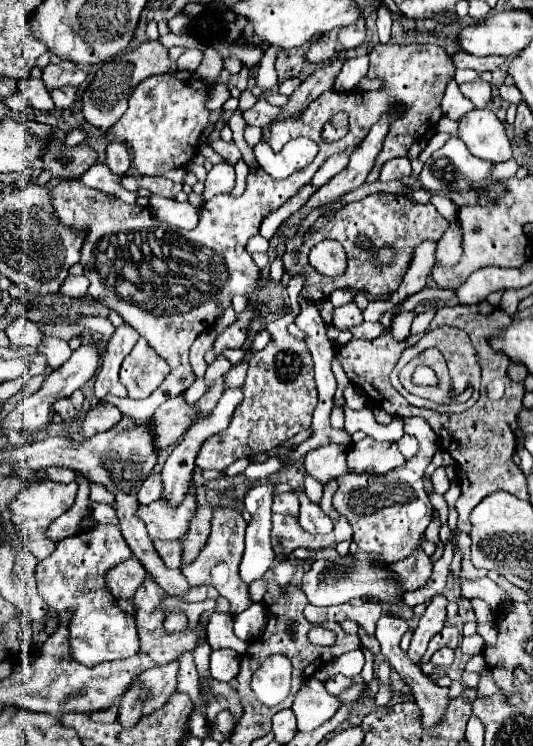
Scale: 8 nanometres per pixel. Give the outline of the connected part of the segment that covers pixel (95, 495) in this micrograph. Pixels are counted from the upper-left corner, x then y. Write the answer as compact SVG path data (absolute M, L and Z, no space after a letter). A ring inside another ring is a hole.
M90 484L90 500L92 502L104 502L104 504L114 504L114 495L108 492L106 488L98 486L98 484Z

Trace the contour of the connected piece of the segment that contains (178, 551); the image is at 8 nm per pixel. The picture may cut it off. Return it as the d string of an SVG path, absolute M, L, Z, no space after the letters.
M154 540L154 548L164 560L168 568L180 568L180 558L182 558L182 548L178 542L164 542L164 540Z

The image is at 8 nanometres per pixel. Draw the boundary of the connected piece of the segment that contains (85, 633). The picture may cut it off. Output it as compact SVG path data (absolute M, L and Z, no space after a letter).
M98 524L88 532L64 538L56 550L36 566L36 586L42 600L56 614L70 610L70 654L76 662L98 666L108 660L130 658L138 652L138 628L134 616L116 606L116 598L108 592L106 572L120 562L132 558L130 546L122 540L118 526Z

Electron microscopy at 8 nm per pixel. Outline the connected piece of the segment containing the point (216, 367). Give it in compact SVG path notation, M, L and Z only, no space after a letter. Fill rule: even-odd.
M218 358L214 364L208 366L208 372L206 372L206 376L204 376L204 382L206 382L208 386L212 386L212 384L214 384L218 378L222 378L230 368L232 368L232 362L230 362L230 360Z

